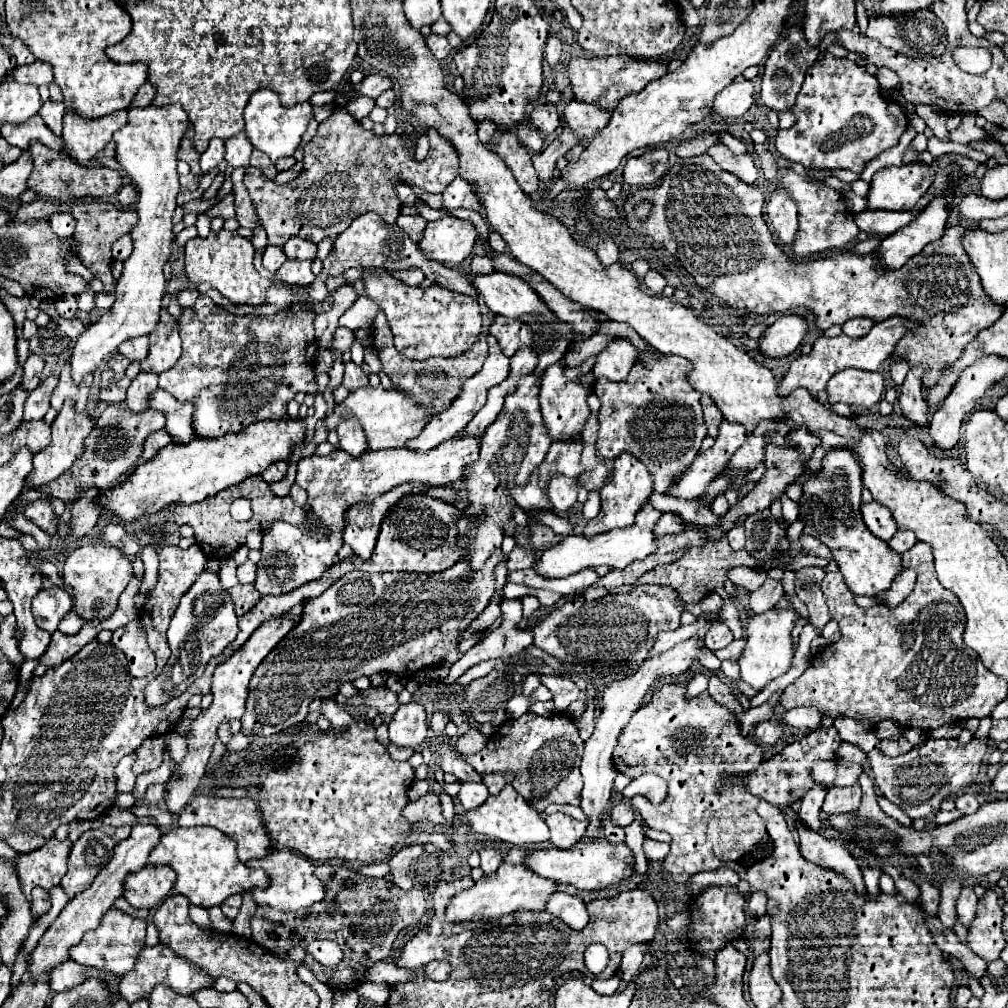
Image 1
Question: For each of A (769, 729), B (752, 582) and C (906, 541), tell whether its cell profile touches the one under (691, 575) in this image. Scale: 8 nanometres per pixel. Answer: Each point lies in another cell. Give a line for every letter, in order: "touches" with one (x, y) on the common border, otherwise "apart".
A: apart
B: touches (738, 566)
C: apart

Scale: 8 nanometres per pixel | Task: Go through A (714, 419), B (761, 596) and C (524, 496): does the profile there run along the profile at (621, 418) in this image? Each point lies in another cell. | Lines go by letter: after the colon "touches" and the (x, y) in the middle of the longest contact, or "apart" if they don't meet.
A: touches (702, 415)
B: apart
C: apart

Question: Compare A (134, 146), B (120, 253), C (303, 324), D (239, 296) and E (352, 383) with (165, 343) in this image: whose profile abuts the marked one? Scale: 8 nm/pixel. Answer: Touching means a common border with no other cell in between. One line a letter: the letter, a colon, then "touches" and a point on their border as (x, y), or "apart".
A: touches (156, 324)
B: apart
C: touches (181, 350)
D: apart
E: apart

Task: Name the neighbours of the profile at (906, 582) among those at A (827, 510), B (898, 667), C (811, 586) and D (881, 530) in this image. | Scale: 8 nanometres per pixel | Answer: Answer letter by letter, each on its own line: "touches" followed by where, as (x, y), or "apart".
A: touches (890, 584)
B: touches (909, 593)
C: apart
D: apart

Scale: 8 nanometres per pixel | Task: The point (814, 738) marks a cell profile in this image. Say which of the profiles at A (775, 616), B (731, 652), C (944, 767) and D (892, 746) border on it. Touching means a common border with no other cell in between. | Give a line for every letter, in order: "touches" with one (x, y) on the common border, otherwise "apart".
A: apart
B: apart
C: touches (837, 732)
D: apart

